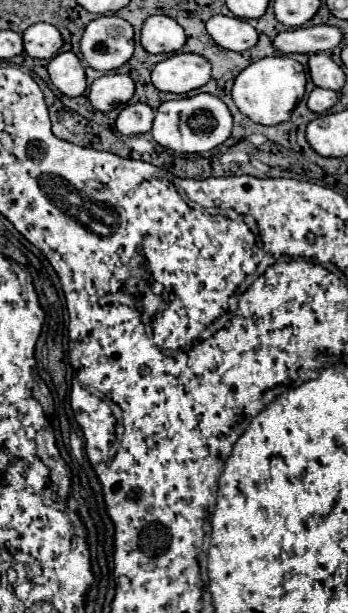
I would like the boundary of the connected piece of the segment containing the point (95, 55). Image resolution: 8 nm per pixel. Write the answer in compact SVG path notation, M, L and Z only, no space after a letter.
M98 16L86 26L80 50L90 68L102 72L118 70L134 52L134 30L118 16Z

